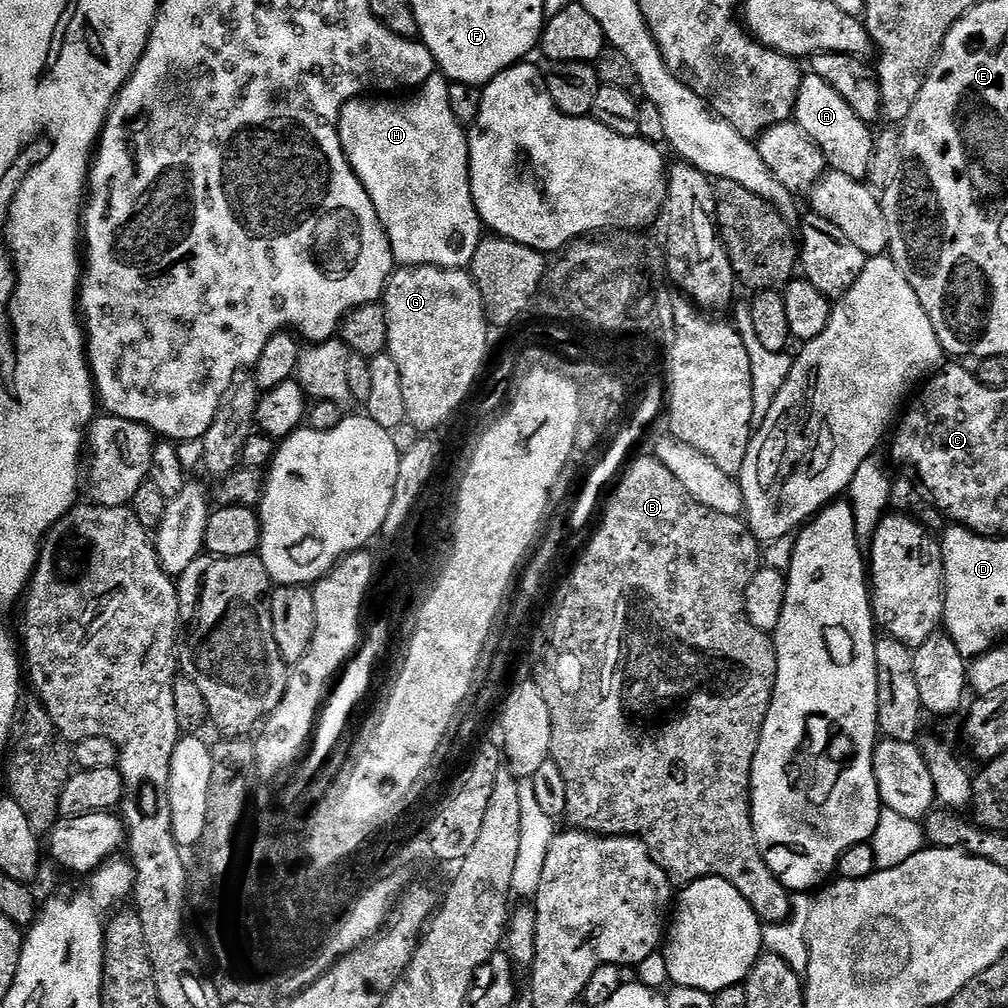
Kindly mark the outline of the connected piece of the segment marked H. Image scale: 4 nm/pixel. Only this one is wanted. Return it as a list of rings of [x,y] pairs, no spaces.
[[[443,75],[432,76],[421,88],[415,89],[409,100],[404,98],[357,98],[347,100],[340,111],[340,141],[342,150],[354,170],[354,174],[362,182],[366,194],[370,194],[370,202],[374,202],[374,210],[378,210],[378,218],[390,238],[392,259],[397,265],[413,268],[459,268],[467,269],[474,258],[474,250],[478,250],[482,239],[480,215],[472,201],[470,186],[470,166],[468,165],[468,132],[465,125],[454,118],[454,110],[450,110],[449,81]]]

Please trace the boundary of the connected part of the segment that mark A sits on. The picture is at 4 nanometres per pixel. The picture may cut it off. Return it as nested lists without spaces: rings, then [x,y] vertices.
[[[805,75],[798,90],[794,119],[807,136],[824,151],[831,171],[846,174],[846,178],[867,181],[876,145],[874,132],[870,125],[858,118],[858,114],[854,114],[854,110],[850,110],[850,105],[846,98],[842,98],[842,94],[838,94],[831,86],[826,86],[822,78]]]

